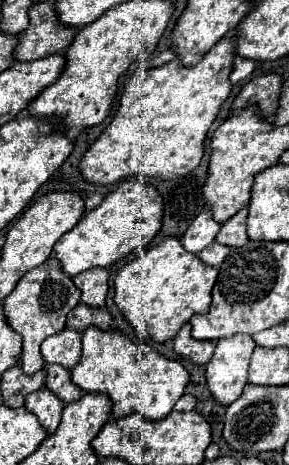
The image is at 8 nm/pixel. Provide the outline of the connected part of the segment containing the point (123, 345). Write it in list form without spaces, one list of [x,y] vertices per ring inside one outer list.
[[[87,328],[83,332],[81,360],[71,370],[71,382],[75,382],[83,392],[107,394],[113,402],[113,418],[139,412],[147,420],[163,420],[183,396],[189,374],[179,362],[167,360],[145,344],[135,344],[117,330],[101,332],[99,328]]]

